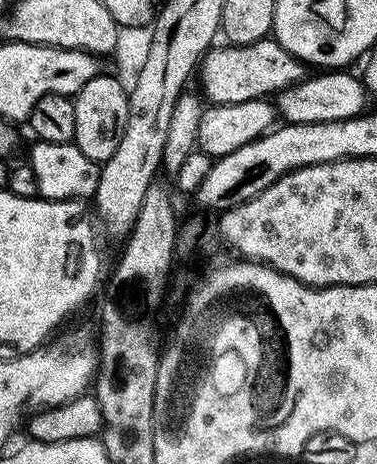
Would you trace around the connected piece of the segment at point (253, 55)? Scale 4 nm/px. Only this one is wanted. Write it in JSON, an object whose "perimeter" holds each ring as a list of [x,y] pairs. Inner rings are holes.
{"perimeter":[[[273,38],[257,40],[251,44],[231,44],[221,46],[222,48],[218,47],[211,47],[210,51],[202,57],[200,65],[200,76],[202,72],[202,89],[200,92],[211,105],[239,104],[249,100],[270,98],[303,79],[304,65],[302,61],[297,60],[288,50],[284,50],[284,46],[280,46],[278,41]]]}

